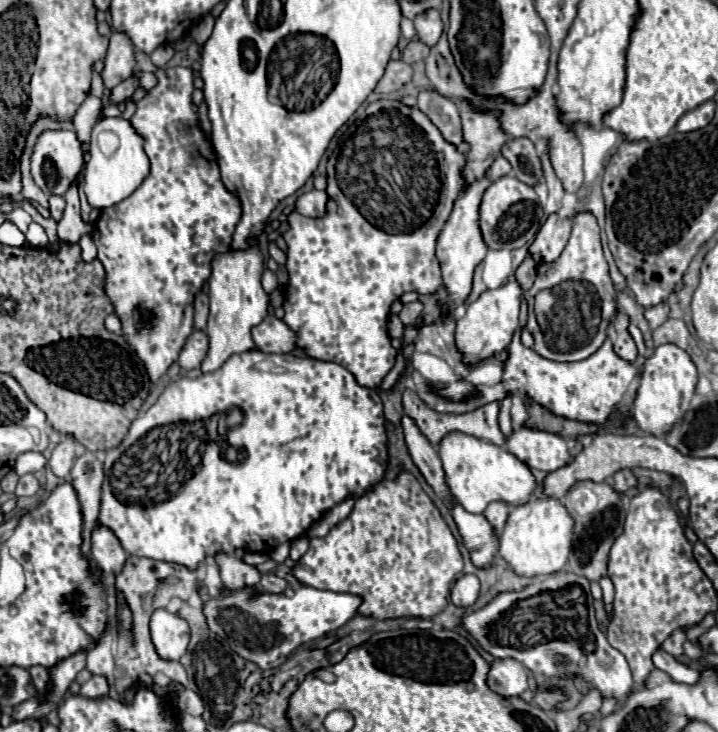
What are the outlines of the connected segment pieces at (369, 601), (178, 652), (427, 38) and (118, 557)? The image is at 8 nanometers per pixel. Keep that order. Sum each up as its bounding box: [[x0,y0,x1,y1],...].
[[292,472,462,620],[150,610,190,660],[414,10,444,46],[92,528,126,574]]

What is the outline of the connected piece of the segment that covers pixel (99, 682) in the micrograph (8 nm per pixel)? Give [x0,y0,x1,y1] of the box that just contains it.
[80,676,110,698]

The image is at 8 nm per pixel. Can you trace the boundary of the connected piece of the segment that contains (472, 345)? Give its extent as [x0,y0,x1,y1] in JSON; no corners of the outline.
[456,280,522,364]

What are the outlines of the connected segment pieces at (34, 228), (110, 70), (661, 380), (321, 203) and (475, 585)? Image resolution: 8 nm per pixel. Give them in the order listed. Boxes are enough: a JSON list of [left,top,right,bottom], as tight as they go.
[[28,222,48,248],[102,30,136,90],[632,344,698,436],[294,190,328,218],[452,574,480,606]]

